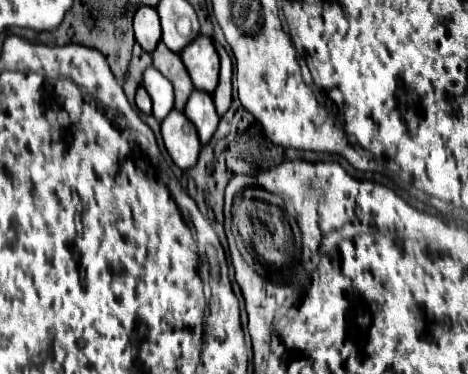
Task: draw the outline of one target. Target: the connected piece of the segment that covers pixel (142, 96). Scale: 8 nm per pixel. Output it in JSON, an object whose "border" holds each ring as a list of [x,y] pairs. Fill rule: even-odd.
{"border":[[[138,88],[138,92],[136,92],[136,108],[144,114],[152,114],[152,100],[148,98],[144,88]]]}

